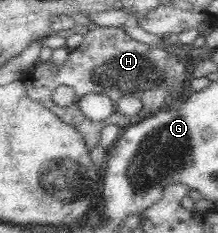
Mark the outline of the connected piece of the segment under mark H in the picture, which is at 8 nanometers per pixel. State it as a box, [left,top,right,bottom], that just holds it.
[21,27,190,152]

